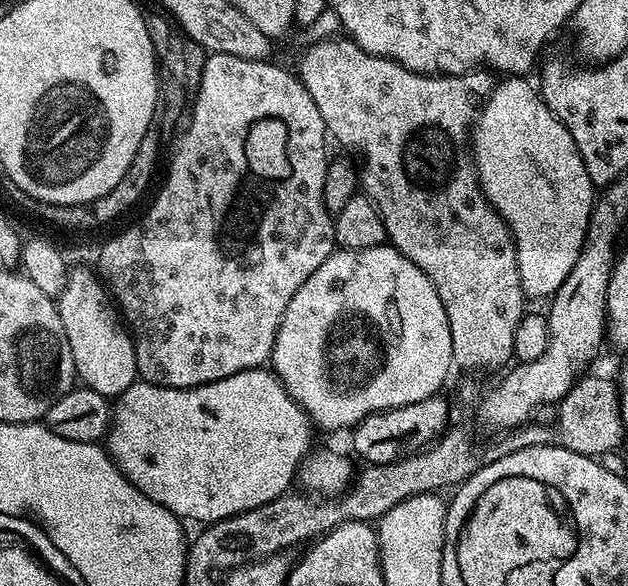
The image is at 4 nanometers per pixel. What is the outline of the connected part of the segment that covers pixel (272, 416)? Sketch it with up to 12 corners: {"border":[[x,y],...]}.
{"border":[[261,367],[137,379],[106,448],[211,523],[289,492],[314,426]]}

